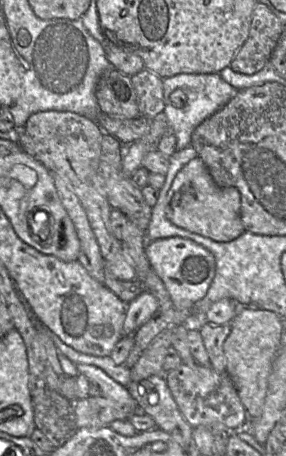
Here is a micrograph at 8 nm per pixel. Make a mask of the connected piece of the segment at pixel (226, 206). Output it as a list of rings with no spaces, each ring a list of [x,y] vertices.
[[[194,158],[178,171],[165,199],[166,218],[175,226],[218,242],[229,242],[244,231],[241,220],[241,196],[234,187],[220,187],[212,179],[204,162]]]

